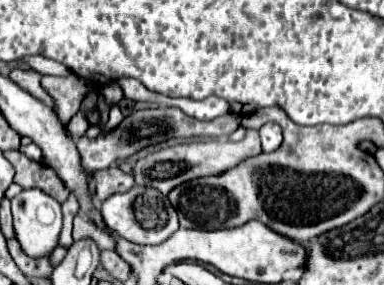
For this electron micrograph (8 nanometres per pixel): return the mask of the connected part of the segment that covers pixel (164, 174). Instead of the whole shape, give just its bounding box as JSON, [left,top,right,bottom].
[133,129,261,193]

